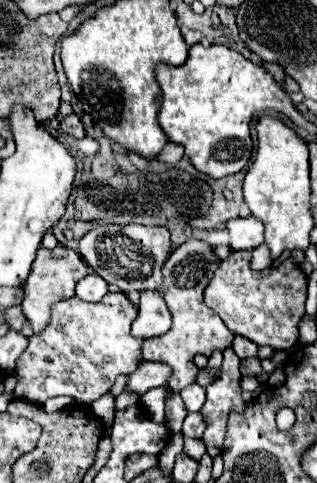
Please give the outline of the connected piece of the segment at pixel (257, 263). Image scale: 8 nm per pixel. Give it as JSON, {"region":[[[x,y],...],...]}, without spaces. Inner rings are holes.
{"region":[[[260,245],[252,251],[252,267],[254,269],[266,269],[272,267],[272,257],[270,257],[270,249],[266,245]]]}

